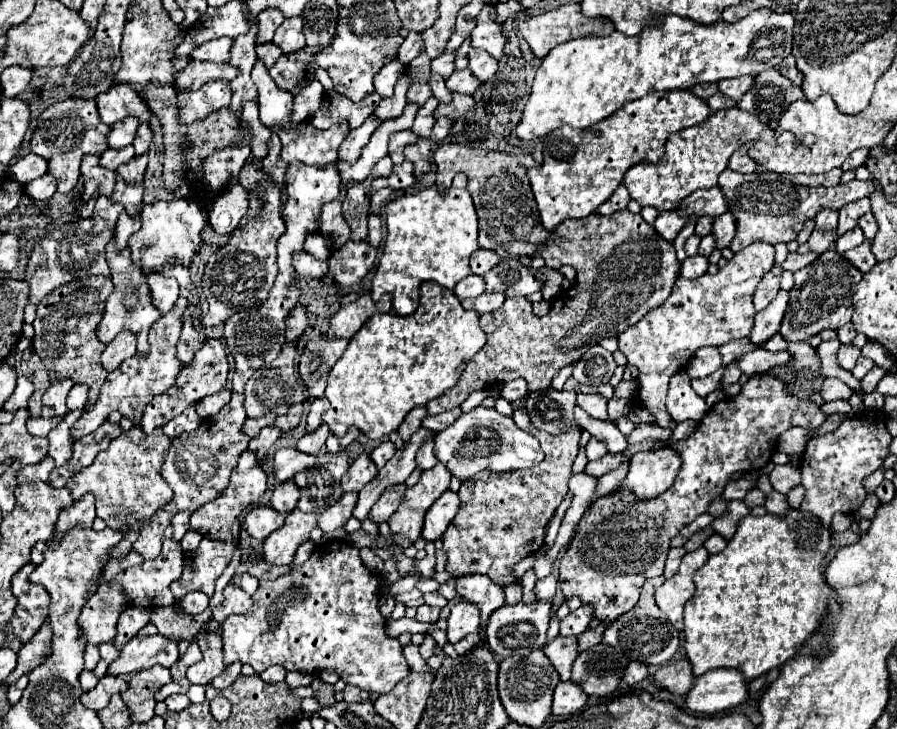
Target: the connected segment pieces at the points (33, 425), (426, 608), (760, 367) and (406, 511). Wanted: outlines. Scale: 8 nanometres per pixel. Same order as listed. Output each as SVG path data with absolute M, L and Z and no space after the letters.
M40 417L40 419L28 419L28 431L32 433L32 435L36 435L36 437L46 437L58 423L62 421L62 417L50 417L50 419L44 419L44 417Z
M420 605L418 613L416 613L416 621L420 623L436 623L440 617L440 609L438 607L430 607L430 605Z
M756 349L748 355L744 355L740 359L740 369L744 375L758 375L758 373L766 373L768 369L776 367L776 365L782 365L790 359L788 351L782 351L782 353L770 353L766 349Z
M442 463L430 471L424 471L420 481L414 487L406 489L398 511L388 519L390 529L416 541L422 533L426 511L448 489L450 477L450 471Z

